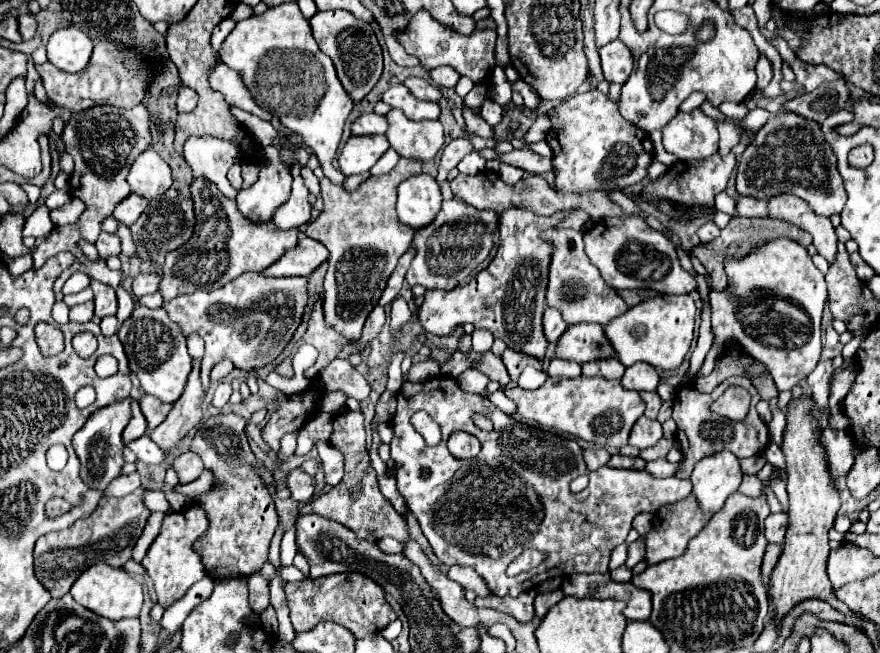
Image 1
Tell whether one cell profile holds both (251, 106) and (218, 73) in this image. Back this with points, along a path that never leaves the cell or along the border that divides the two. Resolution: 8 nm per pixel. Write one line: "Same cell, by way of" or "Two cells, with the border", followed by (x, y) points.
Same cell, by way of (237, 92)

